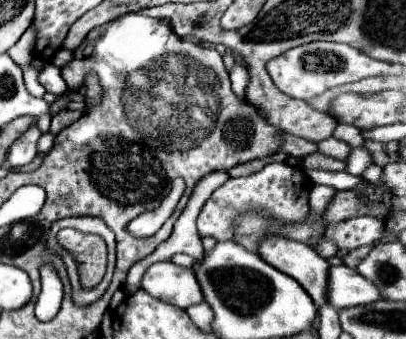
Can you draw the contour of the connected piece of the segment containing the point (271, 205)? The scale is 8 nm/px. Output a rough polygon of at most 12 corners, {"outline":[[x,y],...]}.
{"outline":[[269,163],[213,191],[201,237],[233,239],[233,221],[261,209],[301,223],[311,183],[299,167]]}

